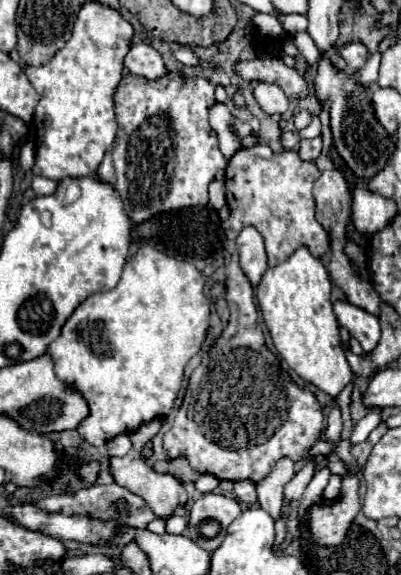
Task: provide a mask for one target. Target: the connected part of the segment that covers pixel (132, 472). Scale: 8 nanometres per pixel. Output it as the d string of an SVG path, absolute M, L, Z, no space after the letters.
M158 419L152 421L152 423L146 423L144 427L140 427L140 431L136 431L136 433L132 435L134 447L132 447L124 457L112 457L112 459L110 459L110 471L112 471L114 479L116 479L116 483L120 483L122 487L128 487L132 493L140 495L140 497L150 505L150 509L156 513L158 519L170 519L170 517L174 515L174 509L180 507L180 505L186 505L186 501L188 501L188 493L186 493L186 489L184 489L184 483L178 481L176 477L168 475L168 473L164 473L164 475L162 475L162 473L156 473L156 471L154 471L152 467L148 467L148 465L144 463L144 459L140 457L142 445L144 445L148 439L152 439L152 437L158 433L160 427L162 427L162 423L160 423Z

